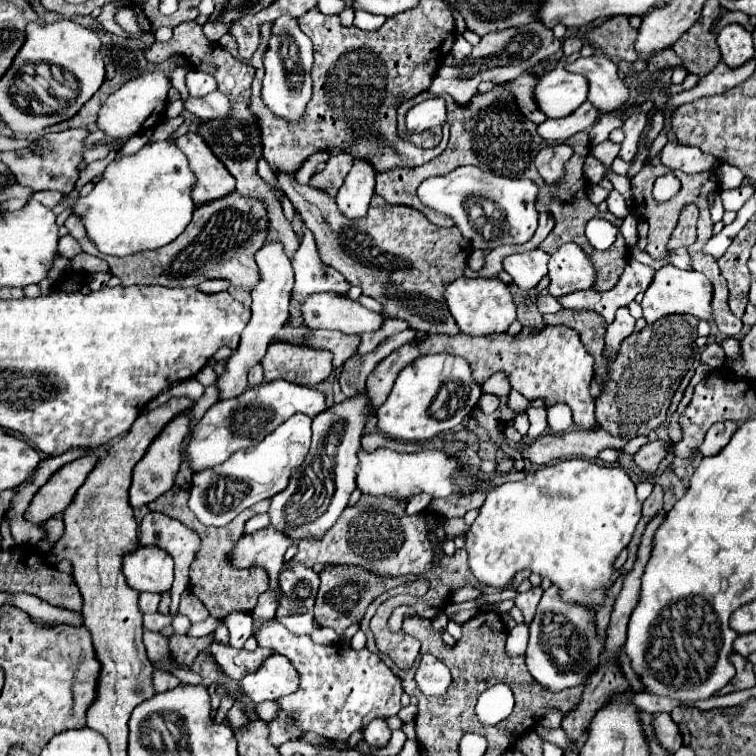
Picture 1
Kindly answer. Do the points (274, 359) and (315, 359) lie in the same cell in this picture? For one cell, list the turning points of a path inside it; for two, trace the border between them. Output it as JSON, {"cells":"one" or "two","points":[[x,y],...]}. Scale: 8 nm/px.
{"cells":"one","points":[[294,366]]}

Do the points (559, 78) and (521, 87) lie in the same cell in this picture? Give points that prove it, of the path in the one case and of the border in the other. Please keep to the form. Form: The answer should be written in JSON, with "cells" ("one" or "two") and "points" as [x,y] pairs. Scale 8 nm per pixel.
{"cells":"two","points":[[540,77],[540,80],[536,81],[532,89],[532,99],[535,99],[536,107],[543,112],[546,119]]}

